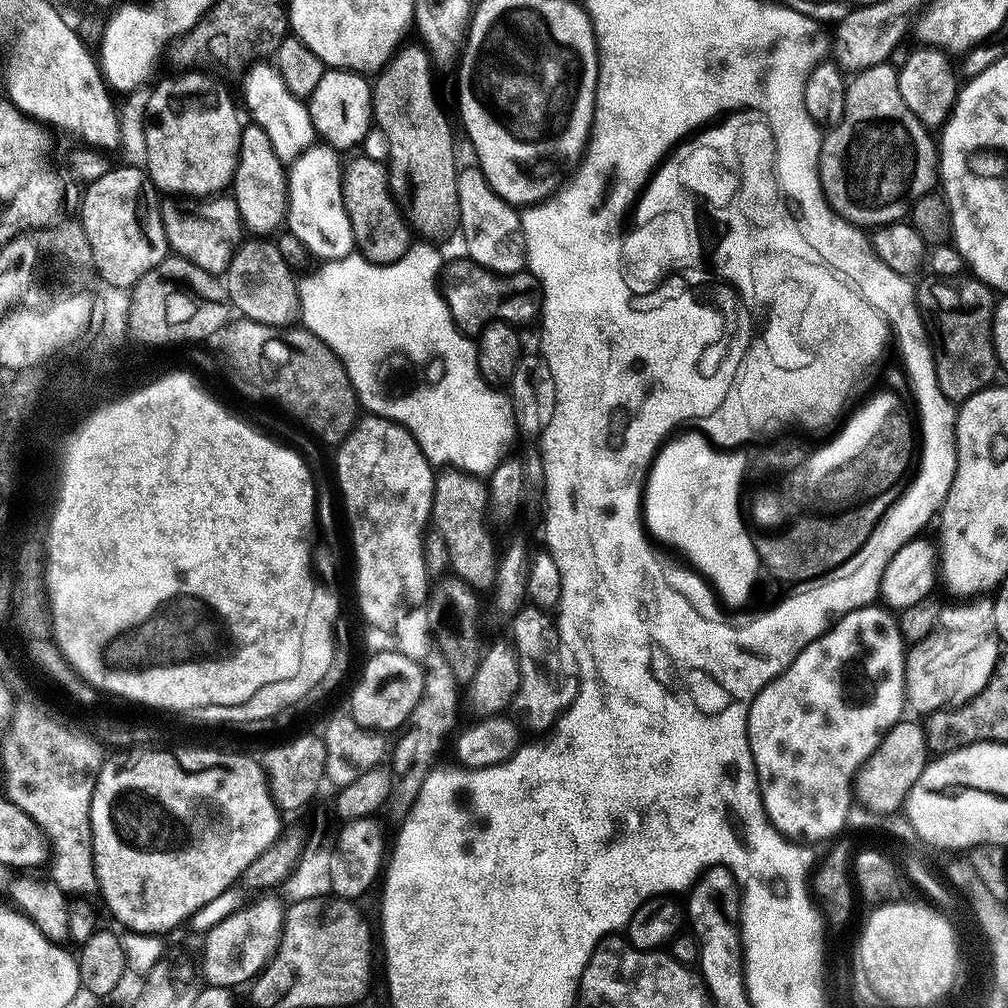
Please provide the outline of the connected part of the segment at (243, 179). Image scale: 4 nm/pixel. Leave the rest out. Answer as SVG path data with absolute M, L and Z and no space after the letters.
M248 122L240 129L240 153L236 179L230 185L231 195L240 211L240 222L252 234L272 234L285 223L288 215L288 174L286 164L274 152L266 130Z

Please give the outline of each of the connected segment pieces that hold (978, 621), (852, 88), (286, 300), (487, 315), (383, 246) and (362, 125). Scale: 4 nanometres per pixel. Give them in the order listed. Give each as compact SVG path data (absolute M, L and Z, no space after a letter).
M978 598L960 602L954 608L941 607L934 630L907 649L904 658L904 698L909 709L919 714L957 708L977 696L992 677L1000 657L1000 643L994 626L992 600Z
M885 62L880 65L870 66L869 69L862 69L855 73L847 81L846 84L846 102L844 103L844 113L842 118L827 129L826 135L820 142L820 185L824 191L826 202L831 208L836 211L842 218L846 218L851 224L858 228L865 230L875 230L881 224L894 224L903 221L905 217L911 213L912 205L917 200L929 195L933 191L932 187L937 187L938 184L938 148L928 135L929 129L911 112L909 106L906 106L905 99L899 93L899 78L897 76L897 69L891 68L892 64Z
M248 238L241 243L232 256L228 271L223 273L222 284L228 287L227 299L231 307L236 308L245 320L253 320L266 326L275 328L291 328L300 320L300 286L297 273L288 265L286 258L282 256L279 246L268 238Z
M461 258L452 260L449 264L447 261L443 265L438 283L454 322L465 334L479 334L484 325L492 320L507 320L513 326L521 326L527 320L537 319L538 285L532 273L527 270L501 276L478 266L472 260Z
M357 156L357 160L352 160L349 164L347 161L343 165L340 178L346 214L354 230L355 251L372 264L393 264L398 262L398 258L402 258L410 247L410 229L396 204L396 199L388 189L387 167L379 160L371 160L369 156Z
M347 70L325 71L322 82L314 86L314 94L307 97L309 116L313 120L313 130L329 148L345 150L363 145L364 136L373 127L372 84L361 73Z

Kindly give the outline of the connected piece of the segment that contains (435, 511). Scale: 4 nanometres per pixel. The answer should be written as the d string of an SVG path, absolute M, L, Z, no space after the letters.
M444 468L441 469L437 473L437 478L435 482L435 492L434 492L434 498L432 499L432 514L430 517L431 523L433 524L433 527L442 534L446 546L448 548L448 556L449 556L449 569L457 575L460 579L466 581L469 585L471 585L472 588L474 588L478 592L487 591L488 589L491 589L495 585L495 578L496 578L496 570L498 567L498 558L496 553L494 554L494 544L492 542L491 536L488 534L488 530L486 528L486 524L484 522L484 516L486 520L486 515L488 512L488 487L487 483L481 478L476 477L472 473L465 472L463 469L457 469L457 468Z

